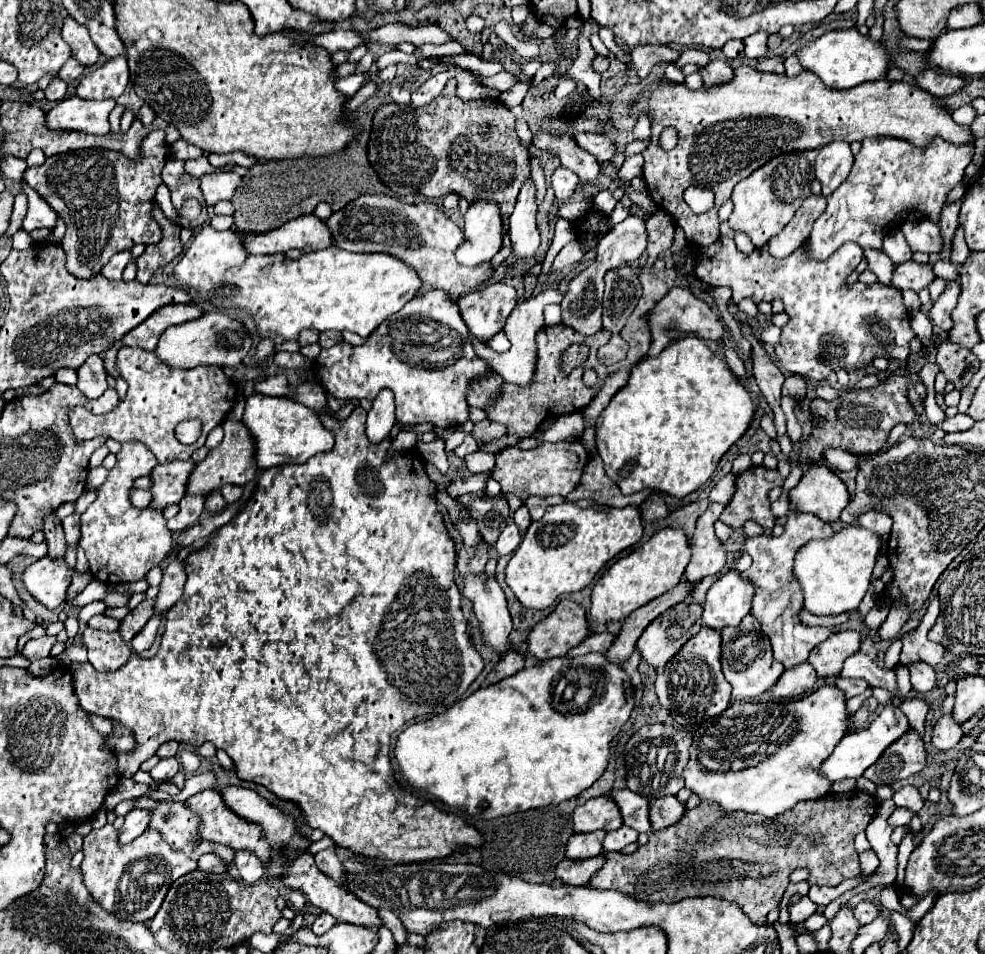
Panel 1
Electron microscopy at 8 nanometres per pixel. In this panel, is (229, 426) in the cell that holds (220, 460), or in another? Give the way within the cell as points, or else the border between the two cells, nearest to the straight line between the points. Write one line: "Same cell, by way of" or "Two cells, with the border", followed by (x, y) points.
Same cell, by way of (225, 446)

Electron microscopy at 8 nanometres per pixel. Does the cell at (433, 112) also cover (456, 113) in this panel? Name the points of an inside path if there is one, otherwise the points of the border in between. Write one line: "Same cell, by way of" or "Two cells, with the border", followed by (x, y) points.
Same cell, by way of (445, 114)

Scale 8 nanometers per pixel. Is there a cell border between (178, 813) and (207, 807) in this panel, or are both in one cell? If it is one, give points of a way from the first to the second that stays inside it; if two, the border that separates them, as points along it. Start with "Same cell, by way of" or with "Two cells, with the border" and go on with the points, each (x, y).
Two cells, with the border (187, 802), (187, 806), (192, 811), (200, 814), (202, 820), (200, 839), (227, 845), (234, 851)

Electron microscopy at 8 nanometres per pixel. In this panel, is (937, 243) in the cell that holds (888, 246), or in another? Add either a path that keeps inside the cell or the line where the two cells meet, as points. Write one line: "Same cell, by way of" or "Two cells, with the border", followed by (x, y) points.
Two cells, with the border (901, 228), (902, 233), (904, 234), (904, 237), (906, 238), (906, 241), (908, 242), (908, 245), (910, 246), (910, 249), (912, 249), (913, 252)

